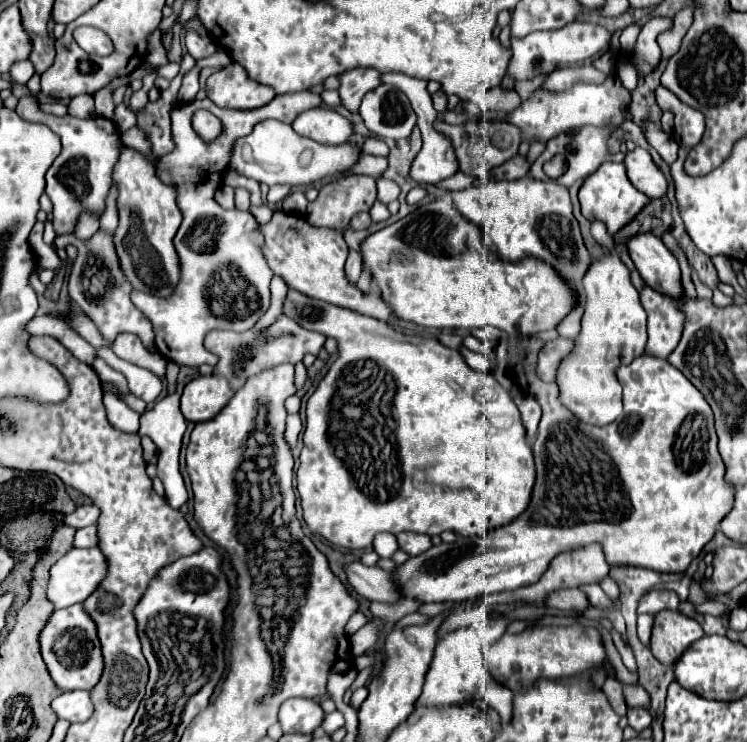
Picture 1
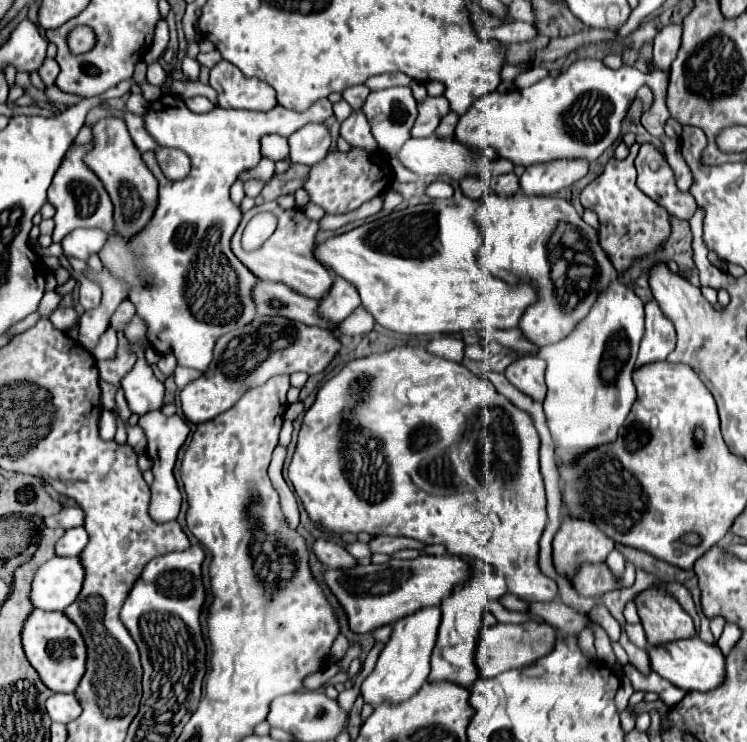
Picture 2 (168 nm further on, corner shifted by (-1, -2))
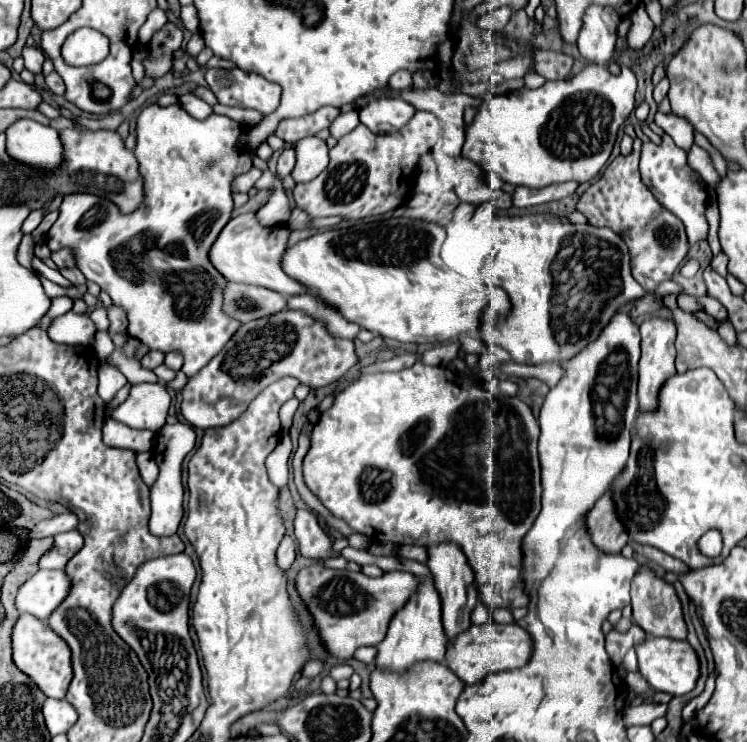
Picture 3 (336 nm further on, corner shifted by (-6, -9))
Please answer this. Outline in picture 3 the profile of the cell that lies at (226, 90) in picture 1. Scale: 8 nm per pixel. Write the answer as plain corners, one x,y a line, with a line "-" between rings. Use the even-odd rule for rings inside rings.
213,68
207,70
205,80
213,90
213,94
217,96
219,104
251,108
261,112
263,116
275,112
279,106
281,88
265,80
263,76
247,74
239,68
231,68
231,70

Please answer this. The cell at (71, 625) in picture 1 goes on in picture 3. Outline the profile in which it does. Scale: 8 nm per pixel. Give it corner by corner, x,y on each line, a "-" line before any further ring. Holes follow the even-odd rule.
21,614
21,618
17,620
15,628
13,628
13,662
17,664
19,670
23,670
49,698
65,698
67,688
71,684
71,648
67,648
67,642
57,634
51,632
51,626
43,620
35,620
35,616
31,614

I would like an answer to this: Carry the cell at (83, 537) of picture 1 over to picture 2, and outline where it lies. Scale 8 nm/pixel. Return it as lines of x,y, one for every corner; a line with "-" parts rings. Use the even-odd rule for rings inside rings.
74,527
66,529
66,533
56,541
56,555
78,555
88,541
88,533
84,527

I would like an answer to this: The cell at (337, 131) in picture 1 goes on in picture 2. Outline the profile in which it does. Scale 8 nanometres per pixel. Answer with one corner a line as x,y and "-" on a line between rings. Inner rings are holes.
304,125
302,129
298,129
298,133
292,133
288,137
288,145
292,163
312,167
322,161
322,157
326,157
332,139
326,125

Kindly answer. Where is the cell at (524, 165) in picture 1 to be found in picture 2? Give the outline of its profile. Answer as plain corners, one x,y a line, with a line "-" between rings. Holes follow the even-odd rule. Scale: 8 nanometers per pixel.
506,173
506,175
498,175
494,177
494,181
490,183
490,189
498,195
514,195
518,193
520,185
518,185
518,177
514,173

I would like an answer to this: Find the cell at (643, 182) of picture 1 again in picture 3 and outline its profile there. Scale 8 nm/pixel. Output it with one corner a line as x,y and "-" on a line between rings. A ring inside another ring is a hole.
663,136
663,142
657,146
653,142
643,144
641,150
641,178
643,184
653,192
653,196
669,210
673,212
685,226
687,238
691,244
707,238
707,220
705,220
705,208
707,208
707,194
703,188
695,182
695,172
687,166
687,152
681,150
671,136

